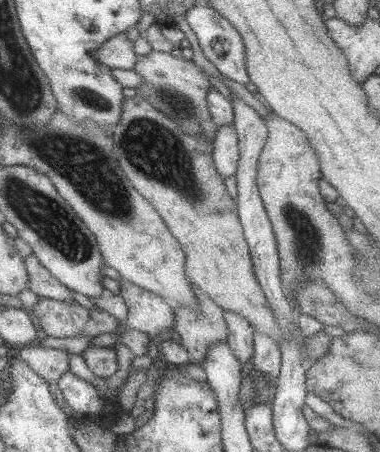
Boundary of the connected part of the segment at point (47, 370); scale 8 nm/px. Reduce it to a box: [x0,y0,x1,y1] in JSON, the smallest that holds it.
[18,346,69,384]

